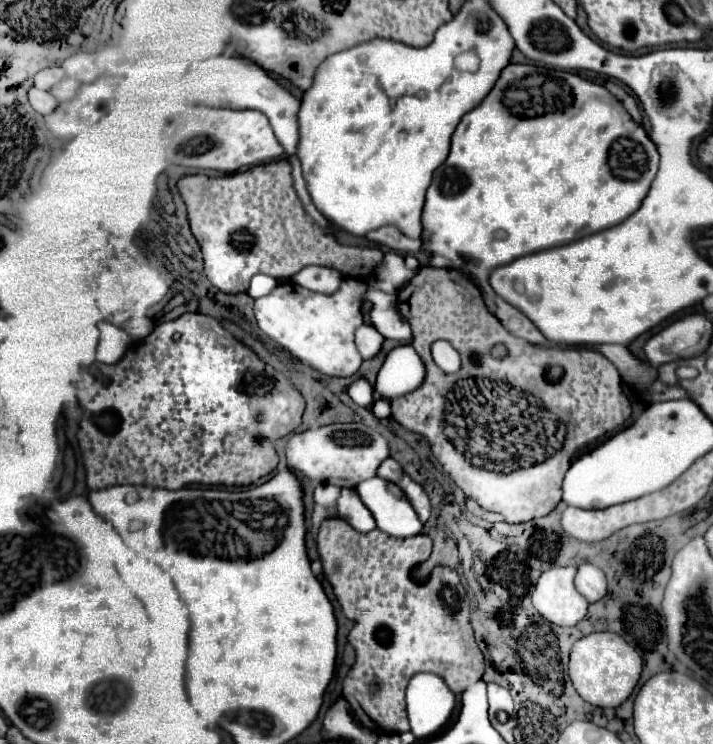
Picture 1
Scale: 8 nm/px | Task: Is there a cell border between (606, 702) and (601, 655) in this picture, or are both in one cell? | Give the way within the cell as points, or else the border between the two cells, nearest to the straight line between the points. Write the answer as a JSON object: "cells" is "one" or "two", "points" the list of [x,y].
{"cells":"one","points":[[603,698]]}

